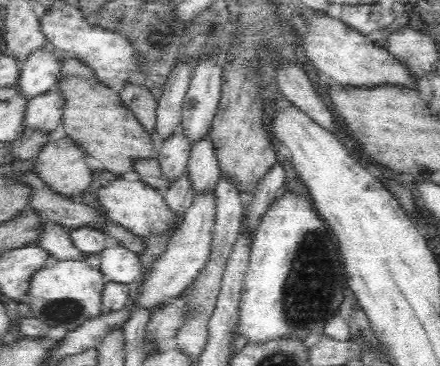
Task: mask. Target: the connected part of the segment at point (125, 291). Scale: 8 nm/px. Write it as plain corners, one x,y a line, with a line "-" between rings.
57,260
48,262
31,275
29,289
22,301
29,305
29,316
49,325
48,336
61,341
67,333
83,326
83,323
126,308
129,305
129,289
127,284
105,283
94,261

